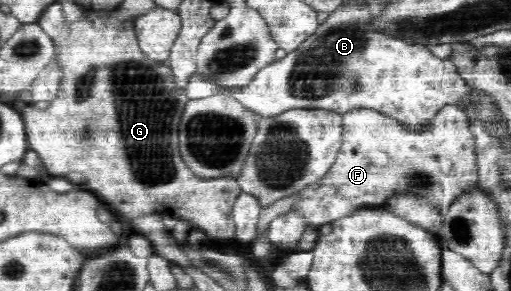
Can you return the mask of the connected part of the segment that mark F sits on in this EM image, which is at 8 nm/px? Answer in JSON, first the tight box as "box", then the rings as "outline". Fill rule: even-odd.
{"box":[291,105,478,227],"outline":[[[447,105],[427,124],[425,130],[407,130],[397,120],[373,109],[357,109],[342,118],[342,143],[327,174],[297,192],[298,201],[291,204],[291,212],[300,213],[307,225],[319,227],[332,223],[342,215],[349,215],[358,206],[381,205],[393,194],[414,194],[427,198],[433,208],[445,213],[461,196],[467,196],[478,184],[475,172],[475,146],[473,133],[469,132],[468,118],[459,106]]]}

